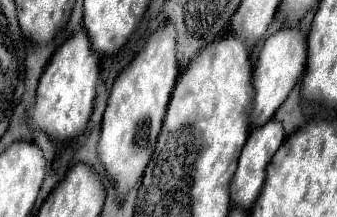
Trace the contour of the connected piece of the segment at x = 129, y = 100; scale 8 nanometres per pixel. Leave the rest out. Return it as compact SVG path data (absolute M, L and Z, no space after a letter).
M168 23L156 31L136 59L118 75L112 85L102 121L98 157L106 173L114 179L120 197L126 197L142 177L154 153L154 145L168 109L168 101L178 79L180 67L176 61L176 31Z

